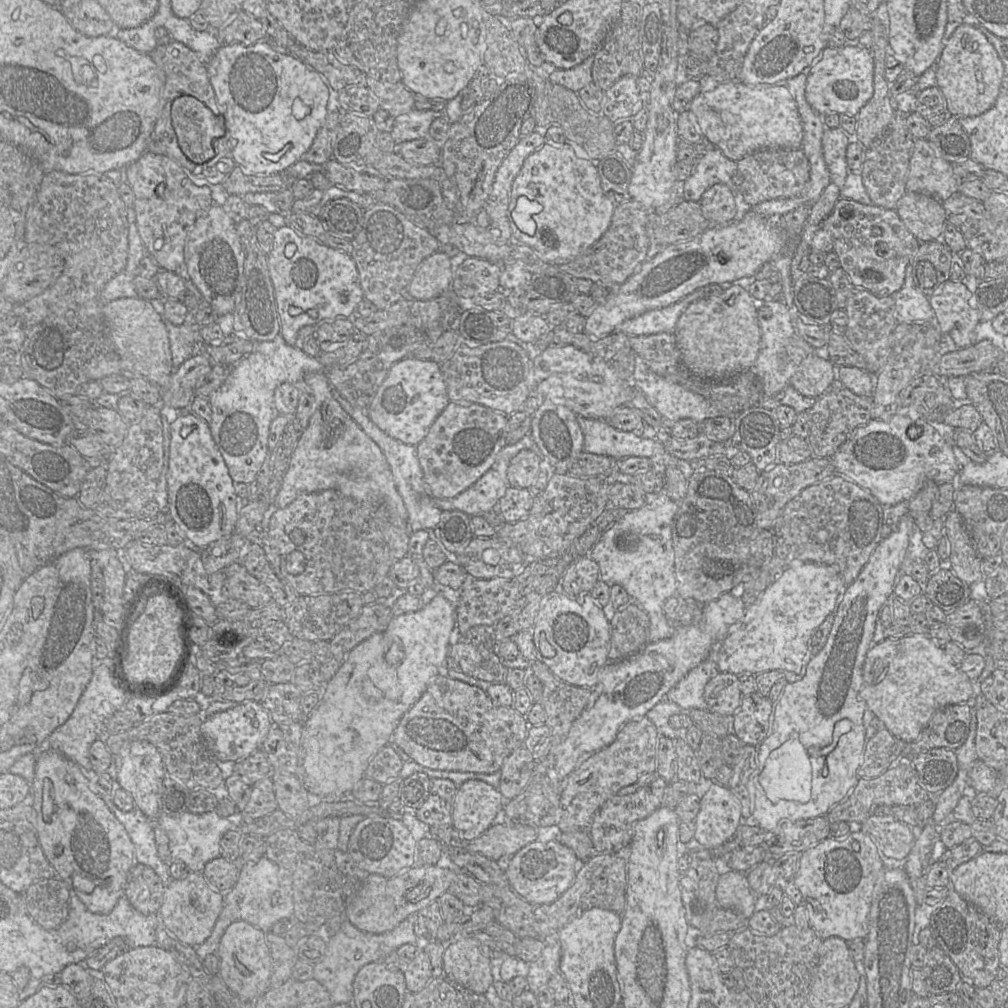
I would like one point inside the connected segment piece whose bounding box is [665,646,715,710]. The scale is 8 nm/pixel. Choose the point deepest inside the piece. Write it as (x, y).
(688, 693)

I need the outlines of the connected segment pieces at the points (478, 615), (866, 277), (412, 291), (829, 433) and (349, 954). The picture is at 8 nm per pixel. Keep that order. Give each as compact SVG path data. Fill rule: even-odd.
M468 574L467 580L464 585L459 589L460 598L457 606L457 626L458 634L465 636L467 631L479 625L493 627L498 621L507 616L512 610L516 608L516 603L522 598L520 586L516 580L506 578L493 578L493 579L476 579Z
M841 197L822 227L831 235L840 266L853 286L878 296L893 295L903 286L906 266L910 261L913 264L920 242L907 229L896 209Z
M438 251L425 258L417 268L409 286L409 298L427 301L451 290L454 279L450 257Z
M835 379L826 392L815 398L809 409L810 430L807 441L811 448L811 457L832 458L858 427L872 419L872 400L873 397L854 394Z
M427 908L410 914L394 929L382 934L371 934L356 928L347 918L343 921L339 931L330 937L323 958L314 965L313 978L323 985L329 992L334 1004L353 1005L353 983L358 971L365 965L379 961L383 953L398 950L404 944L418 944L426 946L432 939L419 938L415 934L415 922L419 915L427 918Z

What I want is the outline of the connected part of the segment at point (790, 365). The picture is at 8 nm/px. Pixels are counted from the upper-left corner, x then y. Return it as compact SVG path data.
M779 300L756 301L758 321L760 325L760 348L757 359L751 368L763 383L765 397L772 397L790 385L791 379L801 362L810 354L828 358L827 350L815 350L805 342L794 330L788 309Z

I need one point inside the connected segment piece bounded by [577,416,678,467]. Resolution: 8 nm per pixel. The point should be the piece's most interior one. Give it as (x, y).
(600, 438)

